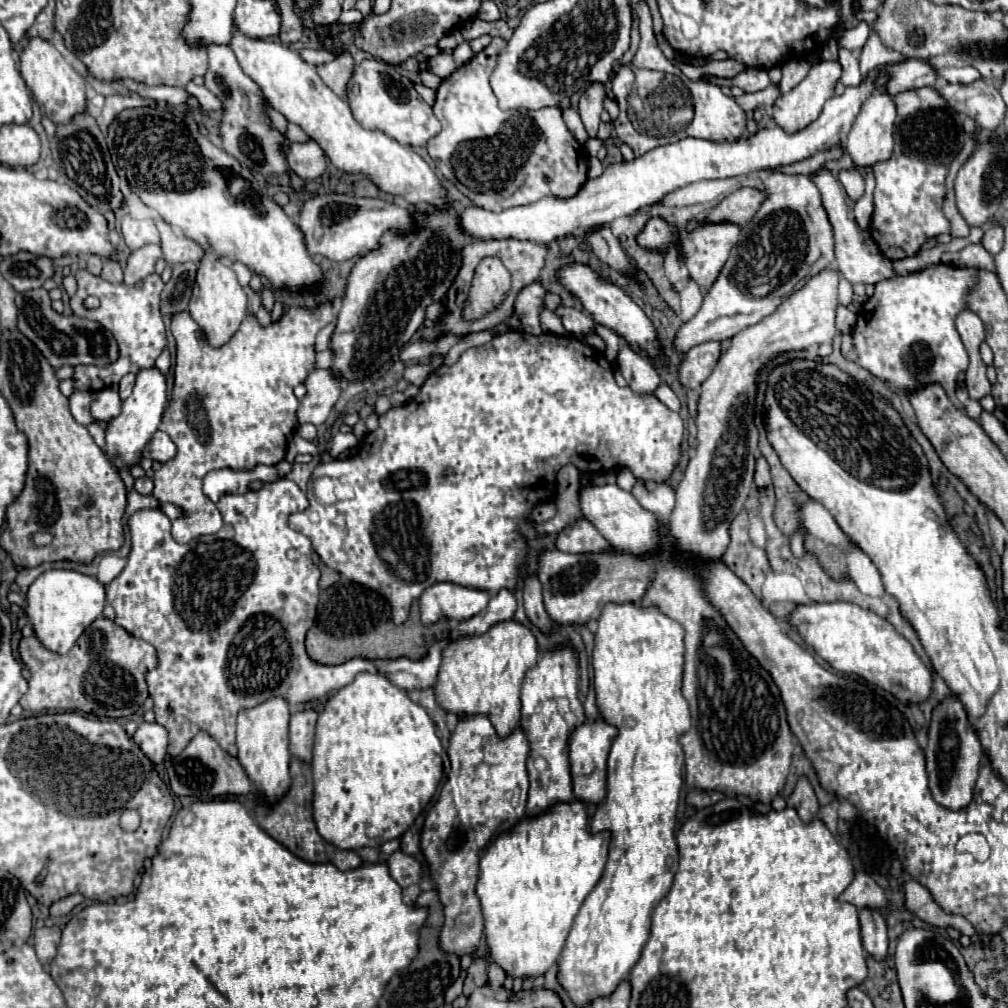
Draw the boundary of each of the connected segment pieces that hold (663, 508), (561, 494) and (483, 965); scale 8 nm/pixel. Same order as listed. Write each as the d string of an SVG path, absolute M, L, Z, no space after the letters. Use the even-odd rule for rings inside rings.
M637 479L637 483L631 489L631 495L639 501L643 509L651 511L661 525L669 523L671 511L675 507L675 487L671 483L655 483L655 489L647 489L645 481Z
M567 465L561 467L561 471L557 473L557 486L554 497L554 503L558 507L558 513L545 521L545 523L531 523L535 527L537 533L557 533L563 527L567 527L569 523L573 523L575 519L583 517L581 509L579 509L579 499L577 499L577 481L581 479L581 473L575 465Z
M487 949L485 957L475 957L473 965L467 969L467 979L465 979L465 987L463 987L465 997L469 997L473 989L487 983L487 961L489 961L489 957L491 957L491 953Z

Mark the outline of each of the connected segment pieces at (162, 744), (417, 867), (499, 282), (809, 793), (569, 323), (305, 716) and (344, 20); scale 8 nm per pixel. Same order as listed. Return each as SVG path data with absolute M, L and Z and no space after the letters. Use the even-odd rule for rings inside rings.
M143 721L135 735L133 741L141 747L141 751L153 761L153 763L161 763L165 753L167 753L167 731L159 725L159 723L147 723Z
M395 851L389 859L387 859L387 865L389 865L389 873L391 877L401 885L401 887L409 887L409 885L415 885L421 881L423 877L423 867L421 863L403 853L403 851Z
M487 257L479 263L471 287L471 295L467 307L463 311L463 318L474 321L483 317L483 313L497 307L511 285L511 275L503 267L503 263L495 257Z
M799 777L799 781L797 781L797 785L793 789L793 795L789 797L787 805L793 807L805 823L809 823L817 815L819 803L817 803L815 791L813 791L813 785L811 785L811 781L807 777Z
M557 307L555 313L561 317L563 327L569 335L579 335L579 333L587 335L593 331L595 323L575 307Z
M301 709L301 711L293 713L291 723L289 723L291 755L295 755L307 763L311 761L315 723L317 723L317 711L315 709Z
M353 8L348 11L342 11L337 21L337 24L339 25L358 24L363 20L363 17L364 16L360 11Z

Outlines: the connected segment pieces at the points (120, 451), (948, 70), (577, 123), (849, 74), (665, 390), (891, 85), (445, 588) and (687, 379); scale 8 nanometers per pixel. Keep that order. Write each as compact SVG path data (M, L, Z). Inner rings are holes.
M155 367L139 371L133 393L129 399L123 401L121 413L115 419L105 423L105 453L117 469L133 467L141 461L143 449L147 447L147 443L151 441L151 437L155 435L155 431L161 423L161 415L165 411L165 405L167 405L165 377Z
M965 65L965 67L937 67L935 73L945 83L971 83L971 81L981 77L979 71L971 65Z
M567 109L567 111L565 111L565 123L567 123L569 131L573 133L573 137L575 137L579 143L585 143L585 141L589 139L589 135L585 133L583 123L581 123L581 119L579 119L579 113L577 113L575 109Z
M839 49L839 63L843 65L843 75L841 75L841 83L843 85L857 85L861 81L861 75L859 75L859 61L857 57L847 51L847 49Z
M661 383L661 385L655 389L655 397L657 397L661 403L665 403L671 411L679 411L679 399L677 399L677 395L675 395L665 383Z
M907 59L899 65L887 65L885 69L891 73L891 81L887 83L889 95L897 95L907 89L917 89L923 85L937 83L937 75L933 73L933 67L927 61Z
M449 581L433 583L419 597L421 621L423 625L431 625L441 617L459 621L469 619L477 615L483 607L487 607L487 601L489 593L483 589L471 589Z
M709 341L709 343L701 343L693 349L689 349L689 353L685 355L685 359L679 363L679 371L677 371L677 379L683 387L687 389L697 389L713 371L713 367L717 365L719 359L719 343Z

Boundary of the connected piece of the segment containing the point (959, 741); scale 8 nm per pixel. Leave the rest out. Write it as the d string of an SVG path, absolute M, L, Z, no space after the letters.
M949 695L933 711L931 725L929 725L929 743L925 749L929 791L935 803L951 811L959 811L973 801L973 789L975 789L975 779L979 775L981 755L983 755L983 749L981 749L979 737L973 731L961 701L955 695Z

